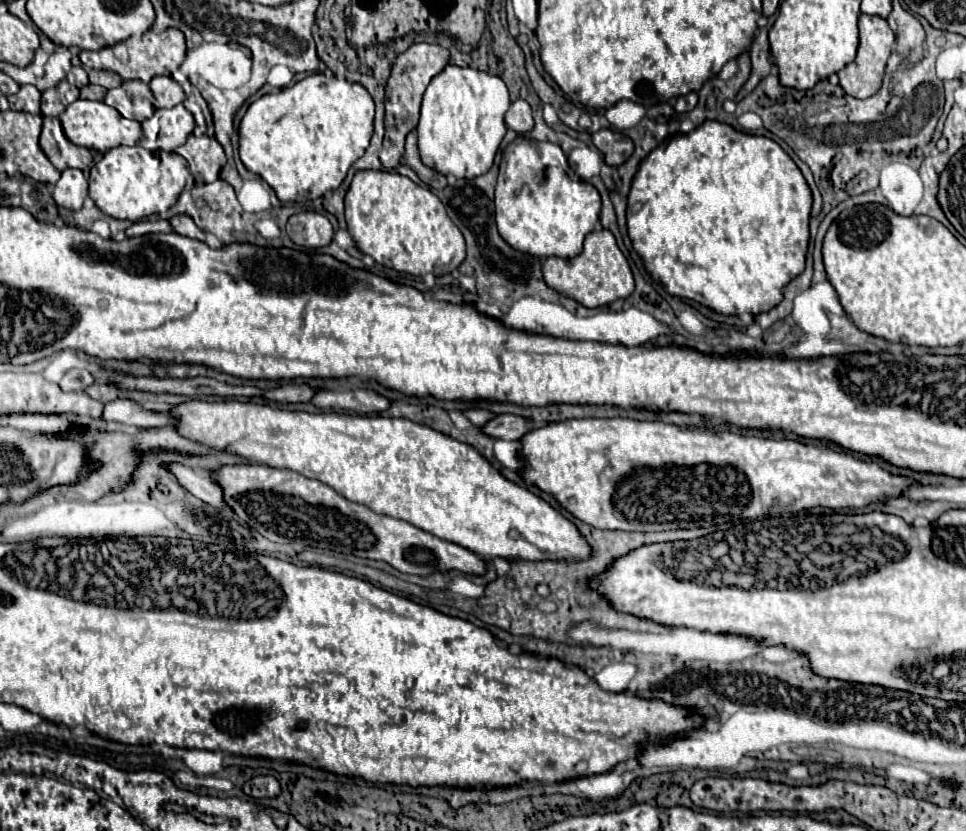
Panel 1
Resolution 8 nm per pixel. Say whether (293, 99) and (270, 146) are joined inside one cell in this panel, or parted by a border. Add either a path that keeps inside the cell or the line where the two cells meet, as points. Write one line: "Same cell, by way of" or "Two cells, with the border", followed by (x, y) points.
Same cell, by way of (288, 122)

